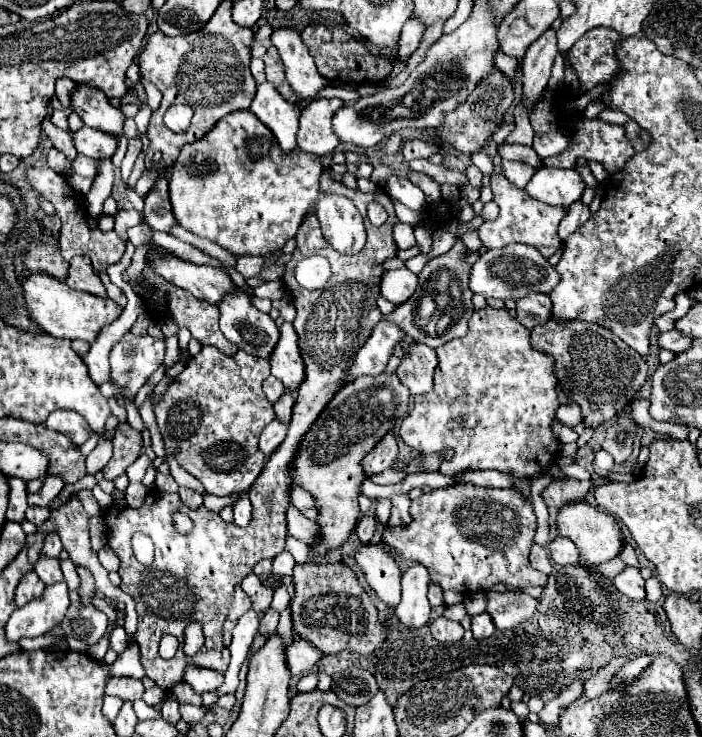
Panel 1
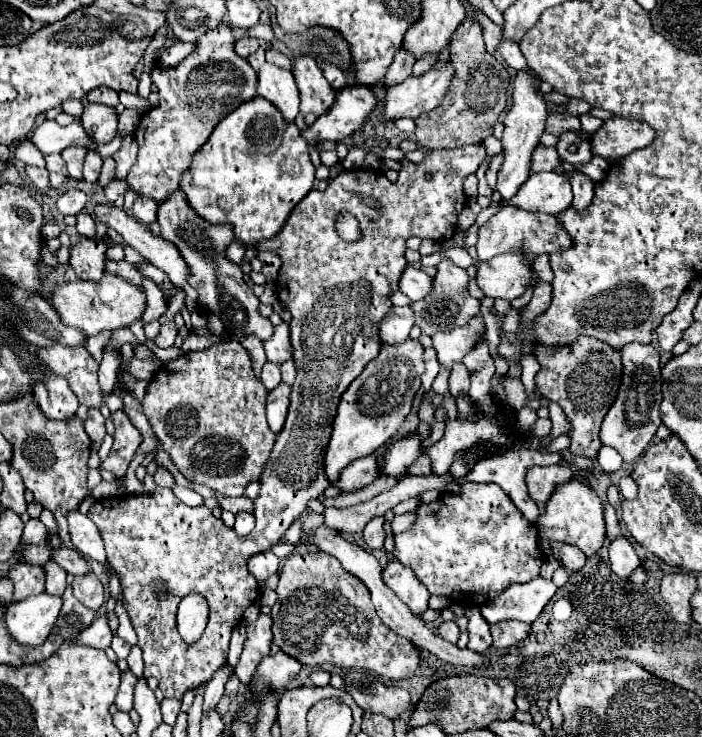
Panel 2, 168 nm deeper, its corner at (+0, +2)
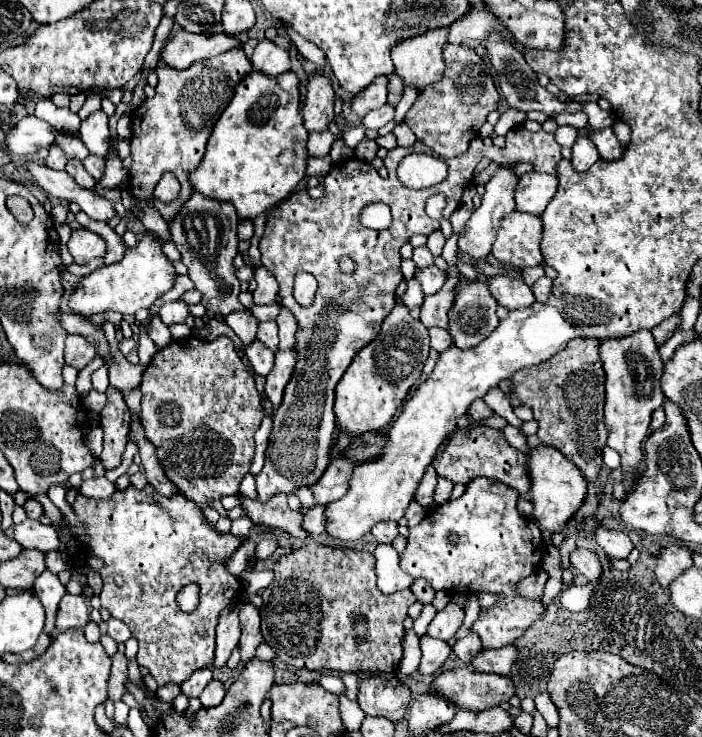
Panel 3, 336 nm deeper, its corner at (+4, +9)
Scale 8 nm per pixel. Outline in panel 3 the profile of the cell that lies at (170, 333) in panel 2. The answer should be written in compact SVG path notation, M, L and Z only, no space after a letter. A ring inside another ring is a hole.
M175 299L175 301L169 301L161 307L161 319L171 325L171 323L185 323L185 319L191 315L189 313L189 305L183 301L183 299Z

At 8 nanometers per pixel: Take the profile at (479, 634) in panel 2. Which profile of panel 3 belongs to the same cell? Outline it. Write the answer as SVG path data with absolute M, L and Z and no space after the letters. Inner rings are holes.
M469 633L467 637L459 639L459 641L455 643L455 647L453 647L455 655L457 655L463 663L471 663L471 659L481 653L481 649L483 649L483 645L481 645L477 633Z

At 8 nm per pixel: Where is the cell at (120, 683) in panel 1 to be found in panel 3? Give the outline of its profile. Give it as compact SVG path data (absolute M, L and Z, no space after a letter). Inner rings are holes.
M115 653L111 657L113 665L111 665L111 677L109 677L109 699L111 701L119 701L123 697L125 689L125 681L127 681L127 657L123 653Z

